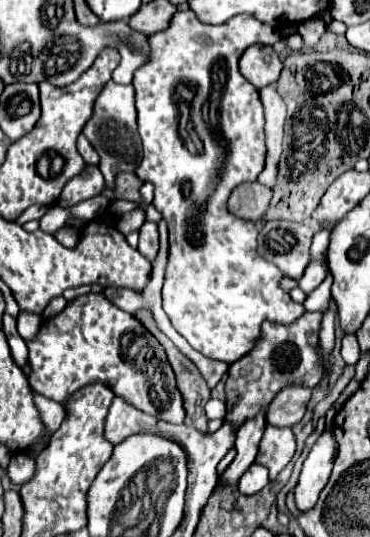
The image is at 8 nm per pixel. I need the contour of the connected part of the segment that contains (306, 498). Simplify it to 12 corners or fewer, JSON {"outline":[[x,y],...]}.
{"outline":[[323,433],[295,485],[297,511],[315,507],[331,475],[337,443]]}

